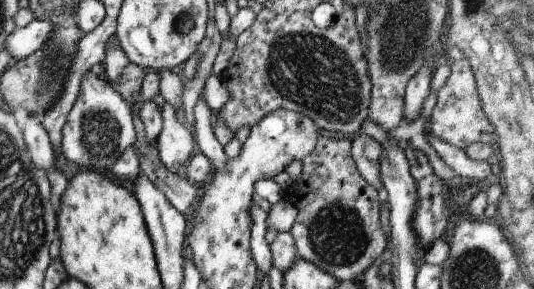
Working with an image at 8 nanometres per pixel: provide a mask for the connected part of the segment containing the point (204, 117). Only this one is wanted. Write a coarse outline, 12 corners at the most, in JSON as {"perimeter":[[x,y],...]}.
{"perimeter":[[203,95],[194,107],[196,142],[214,172],[229,157],[215,137],[213,114]]}

